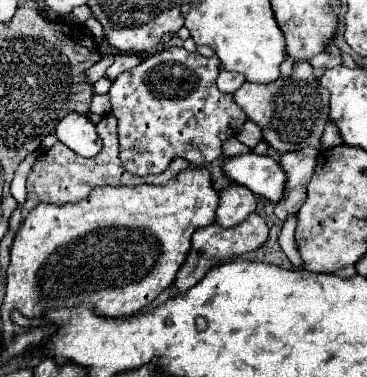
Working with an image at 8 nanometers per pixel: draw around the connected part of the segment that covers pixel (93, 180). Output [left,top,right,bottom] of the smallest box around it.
[23,114,189,218]

